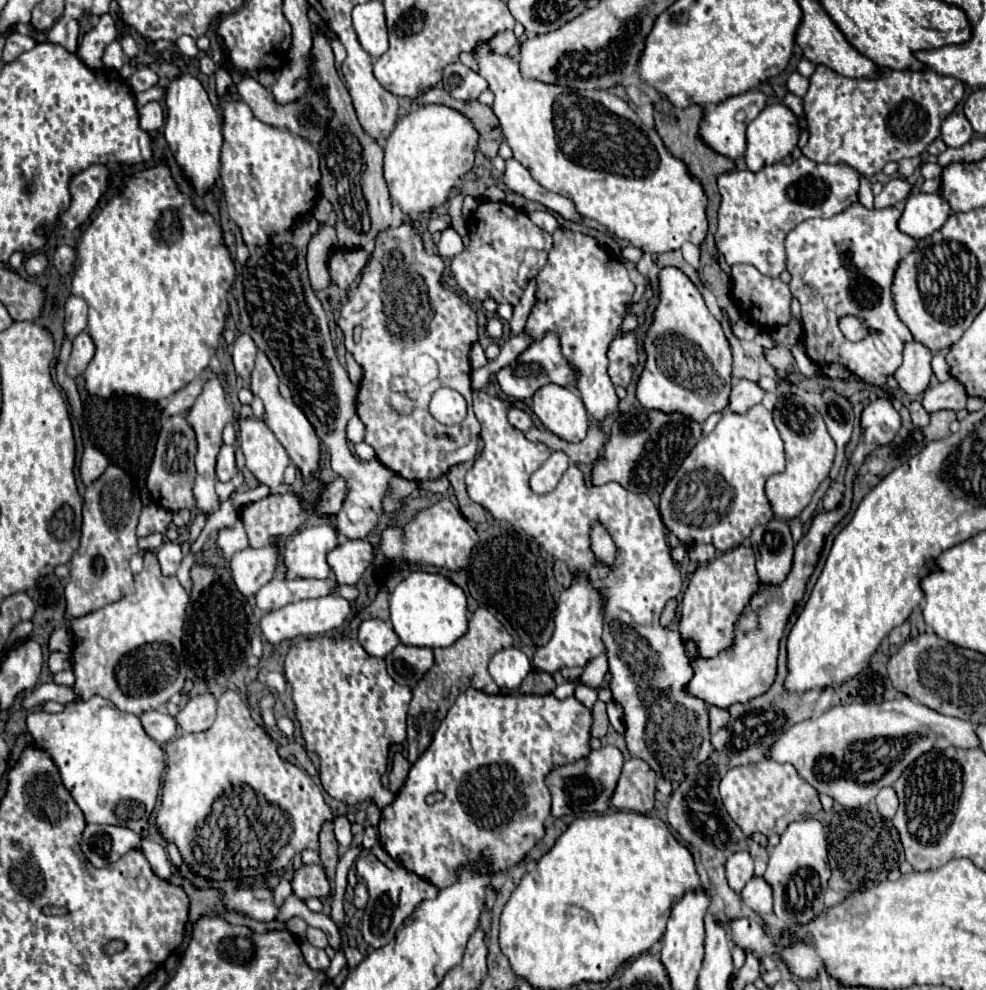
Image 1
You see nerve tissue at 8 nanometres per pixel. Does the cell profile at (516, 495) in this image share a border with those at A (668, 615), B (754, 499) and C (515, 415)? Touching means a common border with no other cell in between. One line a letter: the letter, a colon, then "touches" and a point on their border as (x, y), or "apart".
A: touches (662, 611)
B: touches (660, 515)
C: touches (510, 421)

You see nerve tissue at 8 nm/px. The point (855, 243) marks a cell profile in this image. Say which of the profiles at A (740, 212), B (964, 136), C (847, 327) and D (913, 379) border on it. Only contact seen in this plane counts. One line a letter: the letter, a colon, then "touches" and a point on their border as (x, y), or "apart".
A: touches (808, 219)
B: apart
C: touches (861, 323)
D: touches (901, 355)

